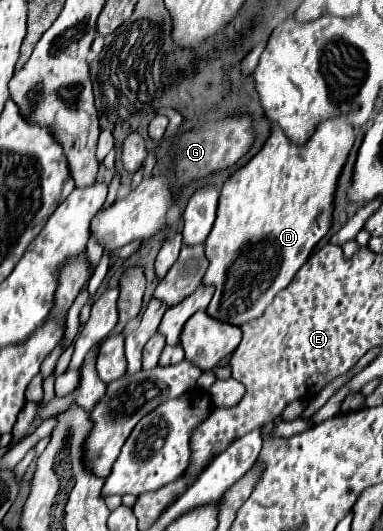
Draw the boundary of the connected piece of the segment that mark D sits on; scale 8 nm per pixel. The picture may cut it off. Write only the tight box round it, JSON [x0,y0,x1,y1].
[203,115,355,325]

